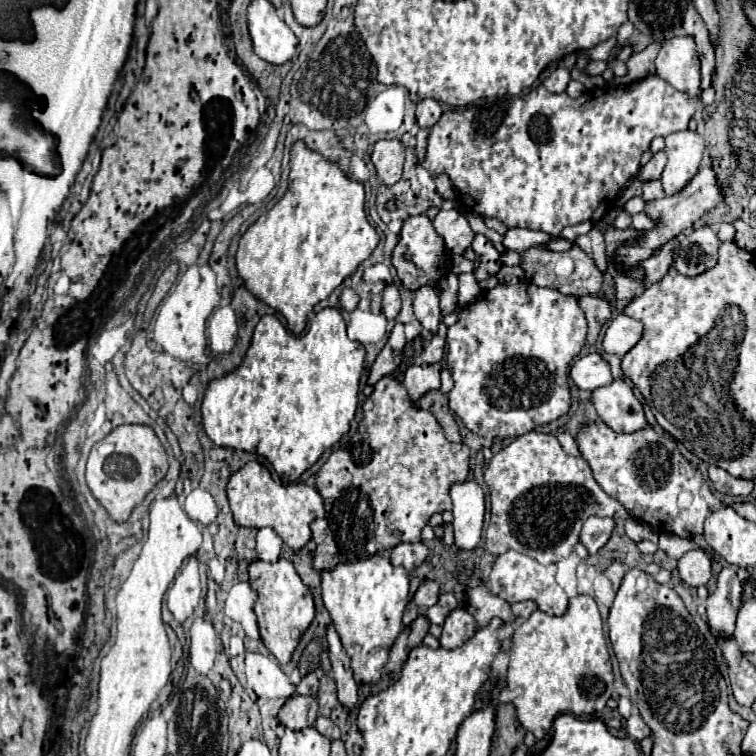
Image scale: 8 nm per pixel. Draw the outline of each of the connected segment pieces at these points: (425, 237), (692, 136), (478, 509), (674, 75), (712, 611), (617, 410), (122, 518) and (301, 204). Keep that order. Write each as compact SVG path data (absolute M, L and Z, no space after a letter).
M426 214L410 216L408 220L404 220L404 226L400 230L398 246L394 248L394 254L392 254L392 264L398 270L398 276L402 278L402 284L408 290L416 290L424 284L430 284L430 286L436 288L438 282L448 272L448 260L450 260L450 254L446 252L444 240L434 230L434 226L432 226L432 222L428 220Z
M682 130L666 136L664 152L668 162L660 180L666 196L672 196L678 190L682 190L698 172L702 152L704 152L704 140L696 132Z
M468 478L464 482L454 482L450 486L452 512L454 512L454 538L456 546L462 550L472 550L480 542L482 526L484 526L484 490L474 480Z
M688 36L666 40L656 58L656 74L692 100L698 100L702 94L700 58L694 40Z
M726 566L718 576L718 588L706 600L706 616L712 634L720 638L728 638L736 624L736 614L740 606L742 584L736 576L736 566Z
M616 378L604 388L596 388L592 392L592 404L600 420L604 420L614 432L634 432L646 426L640 400L622 378Z
M132 424L132 426L118 426L114 428L106 438L98 440L88 456L86 462L86 482L88 488L92 490L92 496L106 508L106 512L110 514L110 518L114 522L126 522L132 514L132 510L146 498L146 494L166 476L168 472L168 456L160 444L160 440L156 438L154 430L150 426L140 426L140 424Z
M296 142L290 158L288 190L240 238L236 268L244 286L278 310L294 334L302 334L312 308L328 298L344 278L368 260L378 234L366 220L364 186L350 180L336 164Z

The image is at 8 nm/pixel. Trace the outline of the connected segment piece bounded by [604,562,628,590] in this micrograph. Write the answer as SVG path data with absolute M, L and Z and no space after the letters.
M614 562L614 564L610 564L606 570L604 570L604 574L612 580L612 586L614 586L614 590L618 590L618 586L620 586L620 582L622 582L622 578L624 578L624 574L626 574L626 566L624 564L618 564L618 562Z

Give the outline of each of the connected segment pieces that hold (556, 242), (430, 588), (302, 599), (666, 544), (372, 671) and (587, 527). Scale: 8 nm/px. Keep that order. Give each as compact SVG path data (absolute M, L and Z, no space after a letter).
M552 238L550 242L546 244L540 244L540 248L550 248L554 252L564 252L564 250L570 250L574 246L572 240L564 240L564 238Z
M424 580L418 592L414 594L414 602L420 610L426 610L438 602L438 584L432 580Z
M280 558L278 562L262 562L254 560L248 566L250 572L250 586L258 594L254 612L258 616L258 628L262 642L266 648L276 656L276 660L286 666L292 658L292 652L296 650L302 634L314 620L314 600L310 588L300 580L290 560Z
M662 534L658 546L660 546L660 550L664 550L670 558L680 558L682 554L698 548L698 546L694 544L694 540L690 540L690 538L680 538L680 536L676 536L676 534Z
M380 554L358 562L340 562L336 568L322 572L324 606L352 660L354 678L358 682L372 684L380 680L388 652L404 628L402 614L408 604L408 590L408 572L402 566L392 566L392 562Z
M592 516L588 522L584 522L582 532L580 532L580 542L588 550L588 554L596 554L608 540L614 530L614 520L612 518L602 518L602 516Z

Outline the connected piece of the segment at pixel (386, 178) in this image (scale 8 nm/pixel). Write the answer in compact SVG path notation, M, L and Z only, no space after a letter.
M378 140L372 152L372 164L376 166L376 174L384 184L394 184L402 176L404 164L404 146L400 140Z

